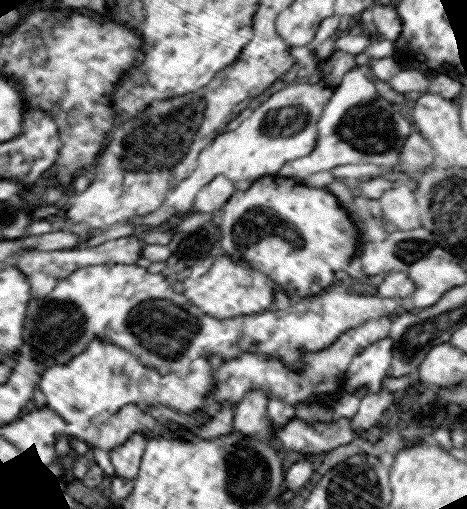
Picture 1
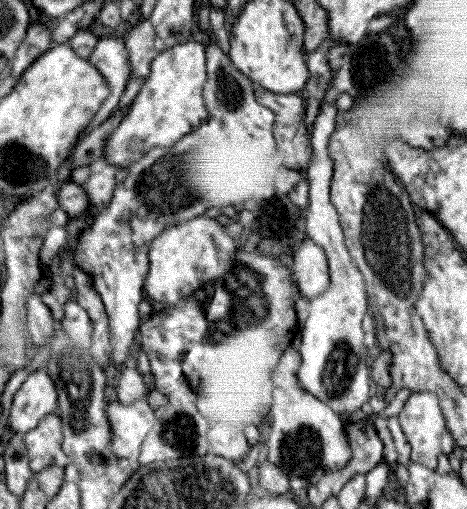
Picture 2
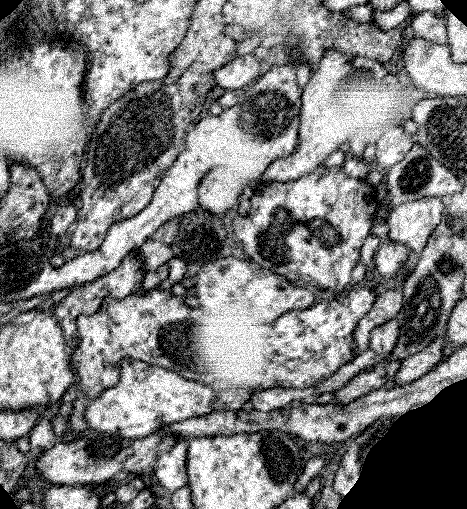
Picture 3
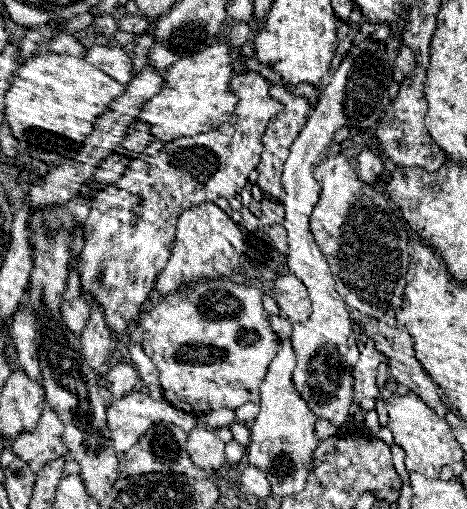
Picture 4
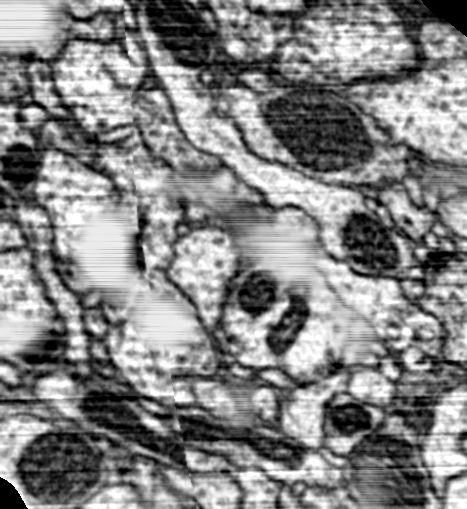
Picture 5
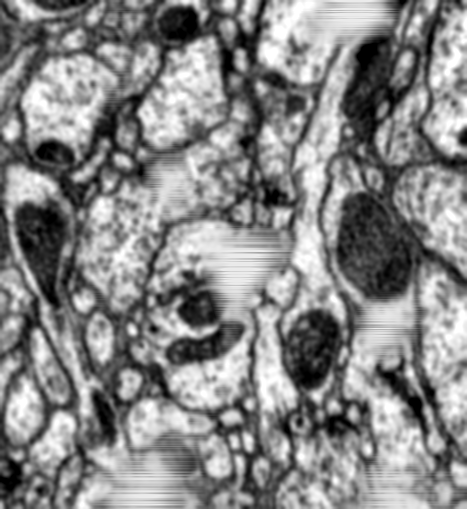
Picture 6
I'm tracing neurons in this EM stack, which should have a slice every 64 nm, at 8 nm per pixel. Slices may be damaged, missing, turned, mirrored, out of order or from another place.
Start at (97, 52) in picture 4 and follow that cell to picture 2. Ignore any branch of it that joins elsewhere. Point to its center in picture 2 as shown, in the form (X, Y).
(110, 55)

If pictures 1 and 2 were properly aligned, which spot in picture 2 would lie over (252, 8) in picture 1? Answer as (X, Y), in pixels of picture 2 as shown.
(462, 382)

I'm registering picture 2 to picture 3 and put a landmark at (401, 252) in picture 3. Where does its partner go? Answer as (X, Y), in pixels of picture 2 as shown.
(122, 401)

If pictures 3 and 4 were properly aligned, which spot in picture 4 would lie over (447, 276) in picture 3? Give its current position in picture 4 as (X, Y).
(72, 408)

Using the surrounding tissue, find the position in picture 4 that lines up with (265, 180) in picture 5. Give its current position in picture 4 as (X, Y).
(300, 249)

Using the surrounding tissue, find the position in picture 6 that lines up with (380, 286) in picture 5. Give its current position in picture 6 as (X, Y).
(288, 393)

